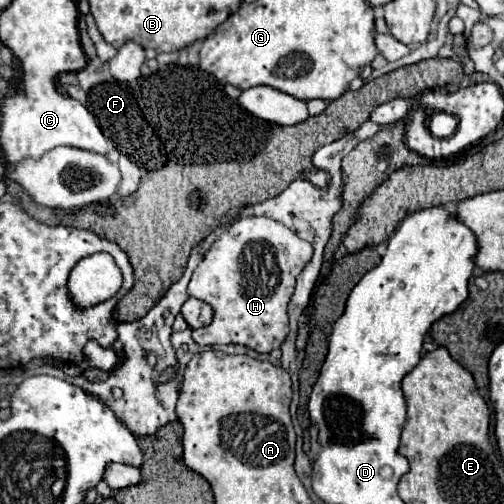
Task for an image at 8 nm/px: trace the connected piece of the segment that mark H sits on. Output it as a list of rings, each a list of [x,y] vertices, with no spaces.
[[[242,217],[220,235],[206,251],[202,263],[194,271],[188,295],[206,301],[214,309],[214,319],[208,327],[194,329],[192,337],[198,345],[244,345],[256,353],[268,353],[280,347],[288,335],[288,301],[294,293],[296,277],[312,257],[312,245],[300,239],[292,229],[268,217]]]

